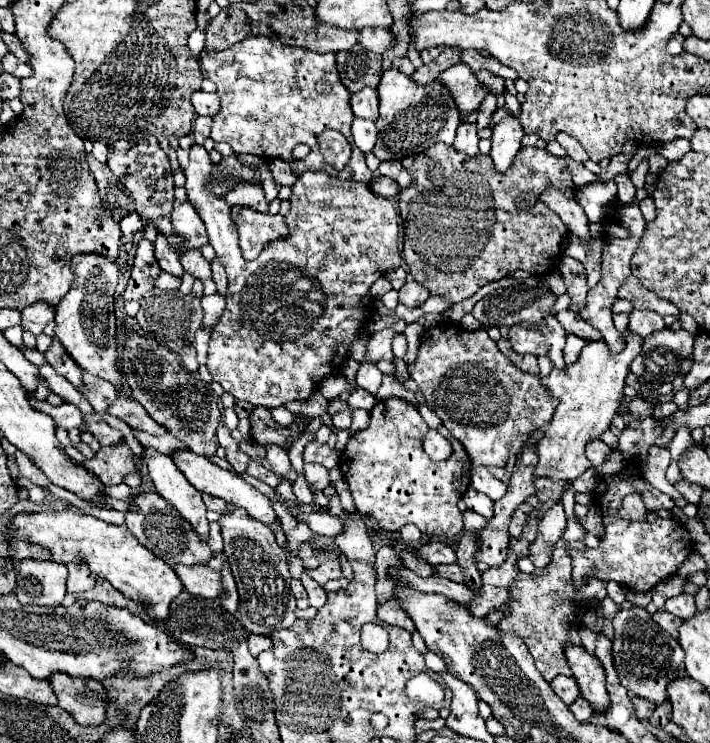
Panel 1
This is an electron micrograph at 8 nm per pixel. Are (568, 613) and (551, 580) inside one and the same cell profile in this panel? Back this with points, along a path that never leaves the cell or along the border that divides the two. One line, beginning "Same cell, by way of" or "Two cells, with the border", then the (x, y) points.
Same cell, by way of (561, 592)

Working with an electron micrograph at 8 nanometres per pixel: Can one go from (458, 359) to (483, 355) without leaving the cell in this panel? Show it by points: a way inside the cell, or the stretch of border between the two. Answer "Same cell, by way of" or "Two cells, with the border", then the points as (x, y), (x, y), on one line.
Same cell, by way of (470, 357)

